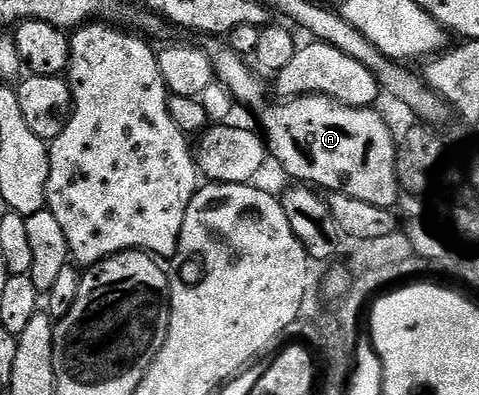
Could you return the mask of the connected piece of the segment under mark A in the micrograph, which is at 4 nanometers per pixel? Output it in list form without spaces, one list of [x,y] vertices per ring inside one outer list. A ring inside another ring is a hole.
[[[294,97],[281,100],[280,105],[268,105],[260,113],[262,136],[267,144],[271,160],[277,161],[296,183],[319,187],[328,193],[351,195],[374,203],[374,207],[392,209],[395,201],[402,197],[400,182],[396,180],[396,143],[388,125],[376,114],[375,108],[359,109],[346,107],[329,97]]]

